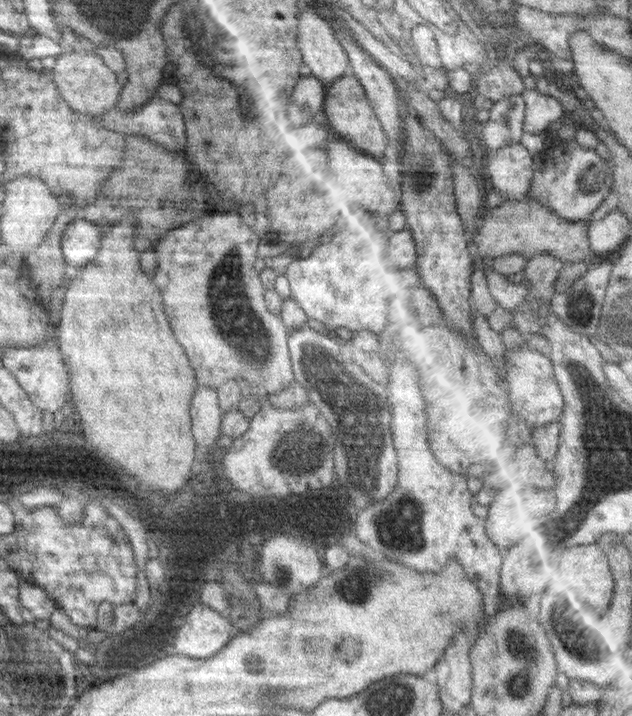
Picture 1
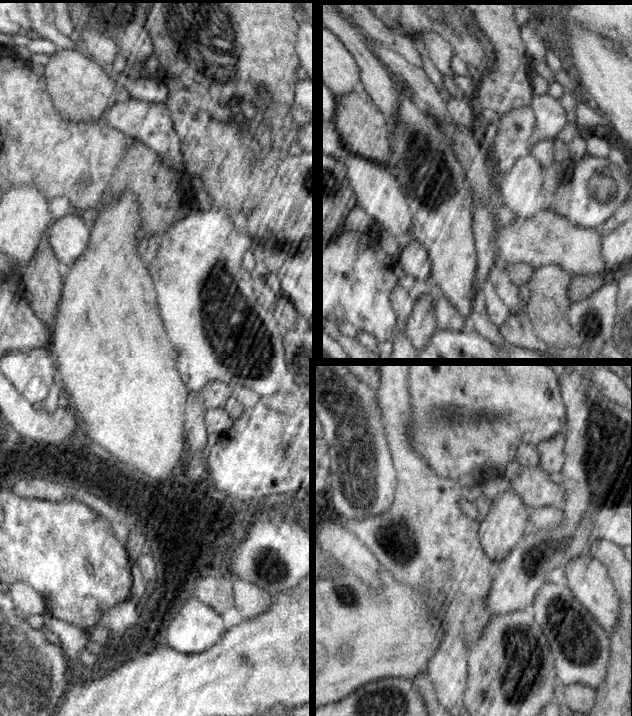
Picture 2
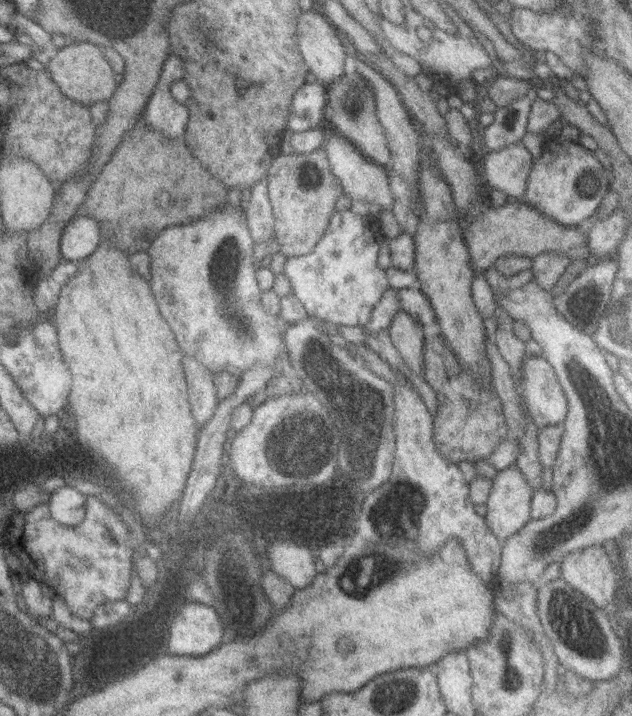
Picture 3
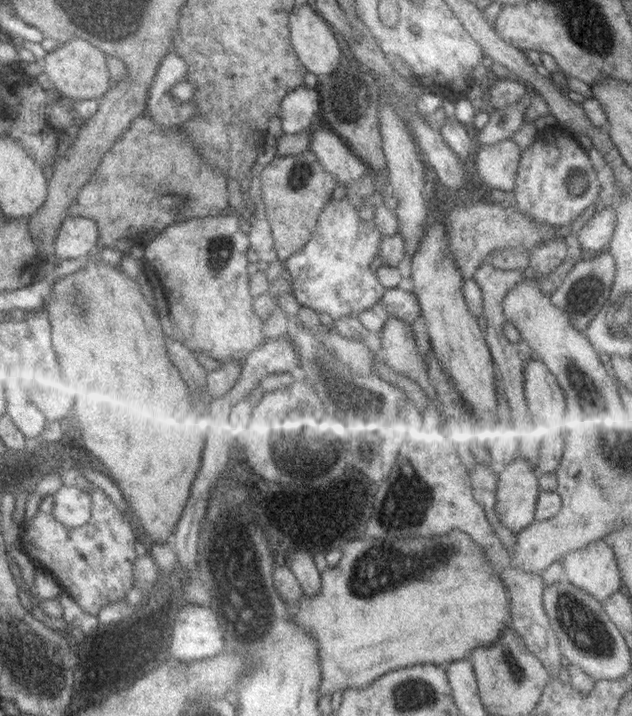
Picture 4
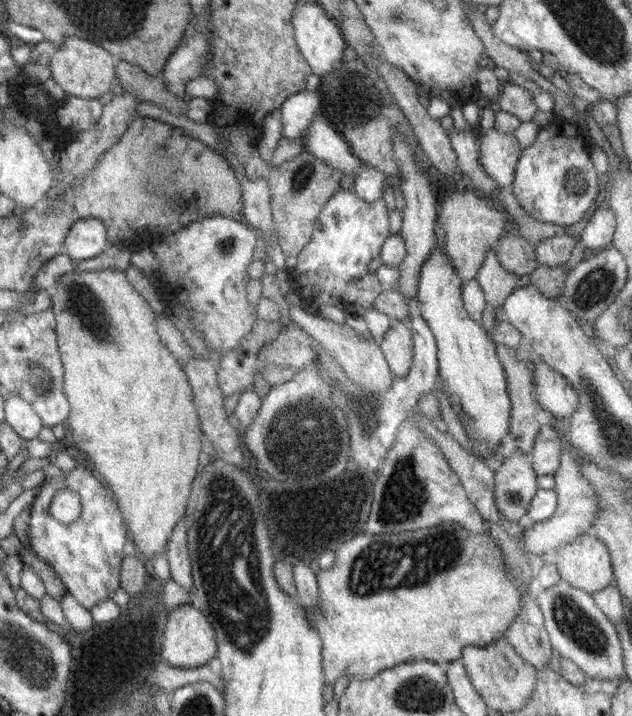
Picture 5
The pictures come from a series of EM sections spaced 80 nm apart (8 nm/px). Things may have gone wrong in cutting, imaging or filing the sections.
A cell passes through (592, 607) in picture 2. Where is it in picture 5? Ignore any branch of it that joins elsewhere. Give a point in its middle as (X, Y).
(586, 563)

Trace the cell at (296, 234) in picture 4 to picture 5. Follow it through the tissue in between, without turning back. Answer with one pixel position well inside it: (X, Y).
(299, 188)

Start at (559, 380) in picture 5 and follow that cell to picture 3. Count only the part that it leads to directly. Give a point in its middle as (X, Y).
(544, 402)

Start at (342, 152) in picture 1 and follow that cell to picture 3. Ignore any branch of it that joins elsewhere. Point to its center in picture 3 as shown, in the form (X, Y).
(362, 180)

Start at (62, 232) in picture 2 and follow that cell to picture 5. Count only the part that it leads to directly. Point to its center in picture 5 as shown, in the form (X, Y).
(86, 239)

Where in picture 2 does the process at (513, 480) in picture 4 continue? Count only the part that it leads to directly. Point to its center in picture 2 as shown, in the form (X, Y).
(503, 530)

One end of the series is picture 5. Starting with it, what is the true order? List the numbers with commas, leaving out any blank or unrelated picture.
5, 4, 3, 1, 2

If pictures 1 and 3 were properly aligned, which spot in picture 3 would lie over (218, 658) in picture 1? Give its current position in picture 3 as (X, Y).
(215, 654)

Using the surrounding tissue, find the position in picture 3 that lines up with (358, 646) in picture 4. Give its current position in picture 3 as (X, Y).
(353, 646)

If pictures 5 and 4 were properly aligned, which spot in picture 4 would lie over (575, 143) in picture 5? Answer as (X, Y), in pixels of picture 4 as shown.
(570, 143)

